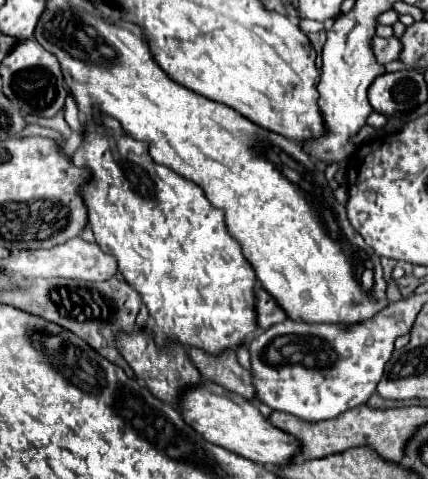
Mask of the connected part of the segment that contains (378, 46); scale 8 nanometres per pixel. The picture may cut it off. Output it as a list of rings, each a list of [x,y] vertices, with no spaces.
[[[375,35],[375,37],[371,39],[371,49],[373,49],[375,59],[383,65],[383,63],[389,63],[389,61],[397,61],[399,51],[401,51],[401,43],[399,43],[397,37],[381,39],[381,37]]]

